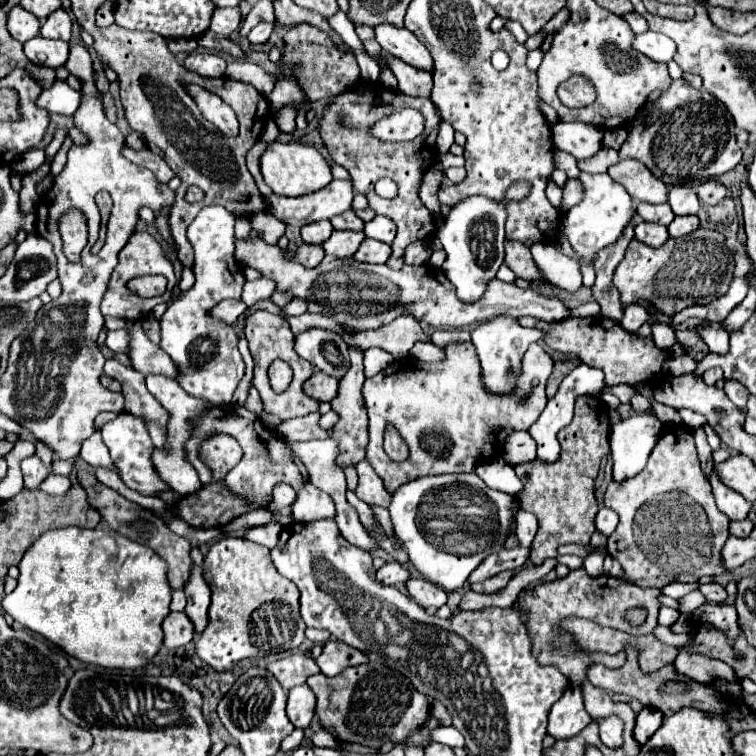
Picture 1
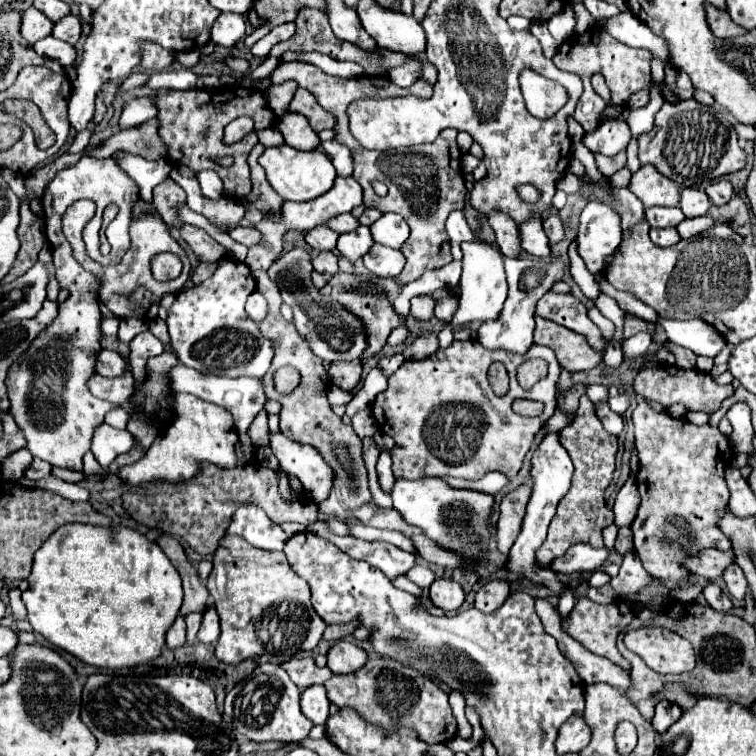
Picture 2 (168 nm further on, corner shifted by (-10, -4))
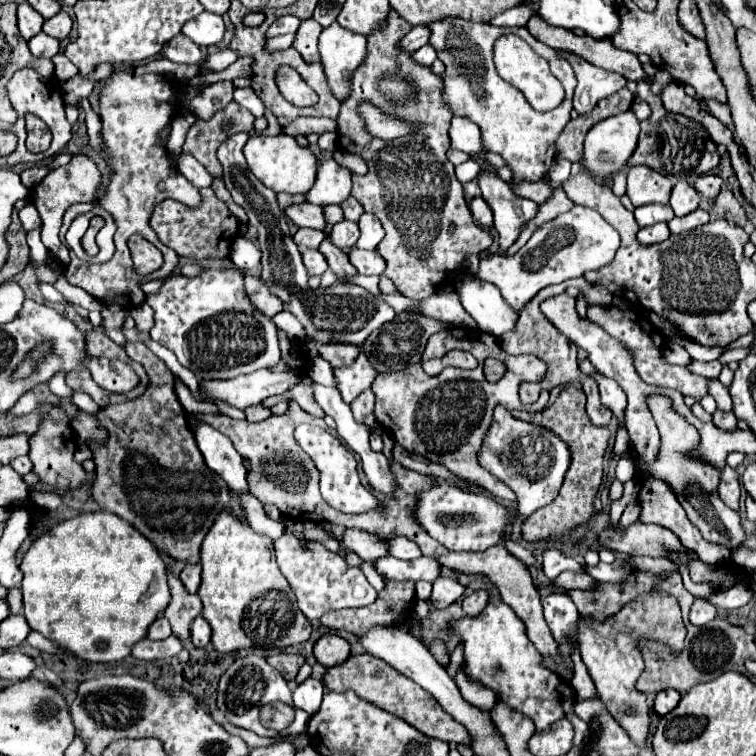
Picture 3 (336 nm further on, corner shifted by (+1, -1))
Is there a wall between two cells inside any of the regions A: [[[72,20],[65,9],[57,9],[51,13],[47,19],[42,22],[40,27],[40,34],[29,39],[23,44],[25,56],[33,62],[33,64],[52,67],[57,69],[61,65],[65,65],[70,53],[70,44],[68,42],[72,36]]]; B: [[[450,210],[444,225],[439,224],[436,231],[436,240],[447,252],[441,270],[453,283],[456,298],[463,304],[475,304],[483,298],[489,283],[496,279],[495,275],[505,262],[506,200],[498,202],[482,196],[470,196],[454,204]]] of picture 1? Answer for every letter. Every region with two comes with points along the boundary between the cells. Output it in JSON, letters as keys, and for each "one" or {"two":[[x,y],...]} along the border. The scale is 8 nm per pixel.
{"A":{"two":[[40,35],[53,39],[60,38],[67,42]]},"B":"one"}

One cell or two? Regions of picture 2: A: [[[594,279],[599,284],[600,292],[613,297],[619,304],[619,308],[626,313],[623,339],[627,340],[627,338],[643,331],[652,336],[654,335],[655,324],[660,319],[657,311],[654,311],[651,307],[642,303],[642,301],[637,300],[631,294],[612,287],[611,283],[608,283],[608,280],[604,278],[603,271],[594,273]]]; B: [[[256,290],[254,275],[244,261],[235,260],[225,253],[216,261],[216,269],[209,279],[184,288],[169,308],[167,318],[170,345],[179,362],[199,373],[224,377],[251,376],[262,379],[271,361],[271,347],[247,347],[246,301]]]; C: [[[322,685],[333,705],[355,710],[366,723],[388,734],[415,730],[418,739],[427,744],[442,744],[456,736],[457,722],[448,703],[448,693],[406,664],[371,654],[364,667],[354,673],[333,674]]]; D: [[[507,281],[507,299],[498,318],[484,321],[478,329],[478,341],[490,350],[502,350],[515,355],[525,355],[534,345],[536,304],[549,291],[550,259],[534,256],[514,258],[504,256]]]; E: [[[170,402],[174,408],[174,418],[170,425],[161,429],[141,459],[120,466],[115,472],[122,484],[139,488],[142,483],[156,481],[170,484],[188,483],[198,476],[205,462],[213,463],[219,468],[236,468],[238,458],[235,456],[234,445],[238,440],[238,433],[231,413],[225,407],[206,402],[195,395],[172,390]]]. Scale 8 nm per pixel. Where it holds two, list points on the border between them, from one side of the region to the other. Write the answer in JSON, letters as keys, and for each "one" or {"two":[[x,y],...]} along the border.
{"A":{"two":[[626,315],[631,314],[655,323]]},"B":"one","C":"one","D":"one","E":"one"}

